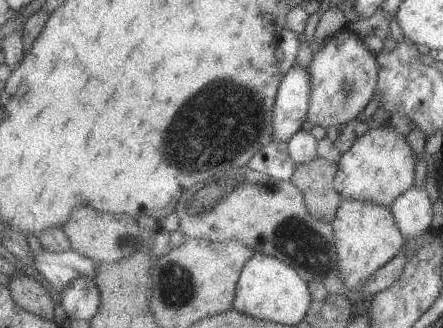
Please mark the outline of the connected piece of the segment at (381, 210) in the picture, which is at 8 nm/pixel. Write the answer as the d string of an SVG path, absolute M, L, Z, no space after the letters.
M342 199L331 225L334 230L334 248L338 256L338 276L342 278L346 288L352 291L352 296L357 296L358 288L362 288L372 274L392 260L407 241L402 236L391 209L376 204Z

